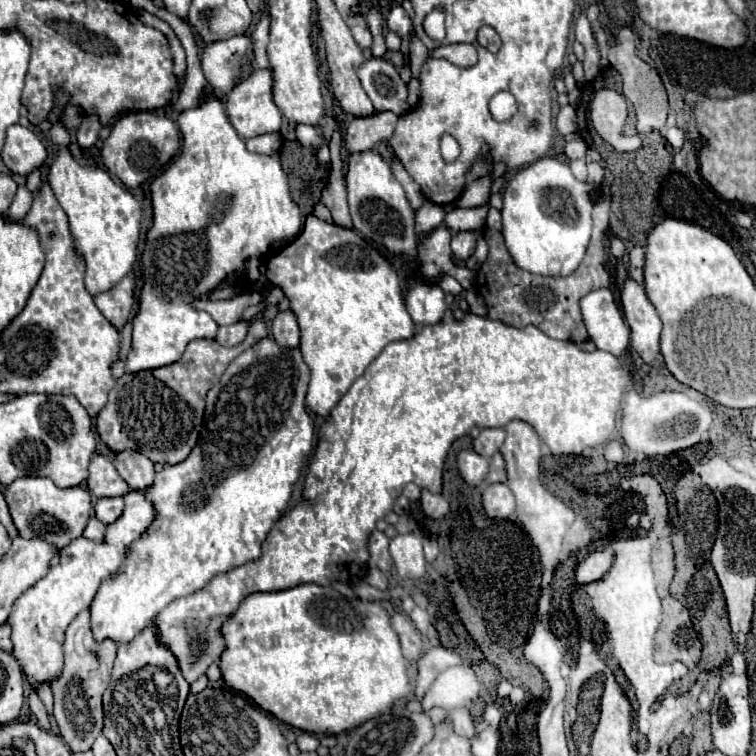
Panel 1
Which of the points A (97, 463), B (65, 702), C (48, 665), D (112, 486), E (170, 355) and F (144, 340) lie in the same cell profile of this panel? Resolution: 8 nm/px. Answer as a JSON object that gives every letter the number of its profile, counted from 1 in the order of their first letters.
{"A":1,"B":2,"C":3,"D":1,"E":4,"F":4}

